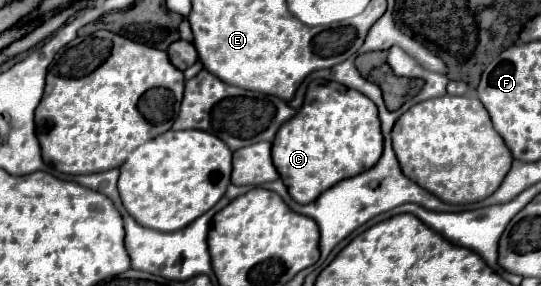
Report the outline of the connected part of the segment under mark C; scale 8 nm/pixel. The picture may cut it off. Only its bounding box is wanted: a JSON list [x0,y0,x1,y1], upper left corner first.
[272,81,382,203]

